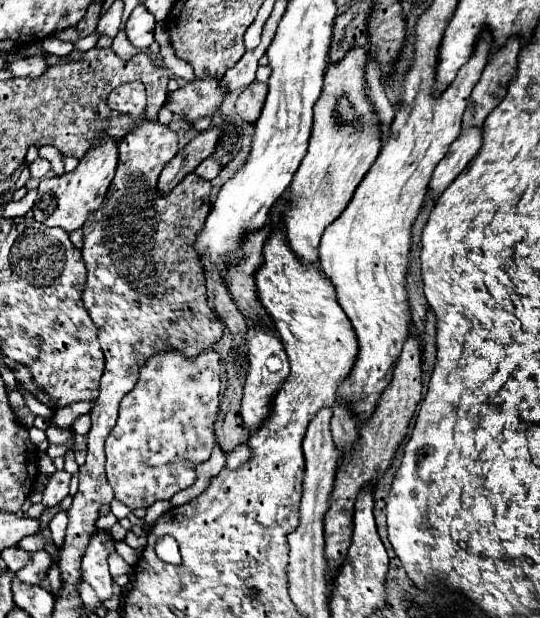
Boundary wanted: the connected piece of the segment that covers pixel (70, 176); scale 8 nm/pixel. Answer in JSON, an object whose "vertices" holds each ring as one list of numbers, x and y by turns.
{"vertices":[[102,133,102,137,98,137,98,141,94,141,94,145,78,161,78,167,72,173,64,173,60,177,48,175,40,181,38,197,32,207,34,219,42,221,48,227,62,227,64,231,80,229,86,223,88,213,98,209,100,203,104,201,106,189,116,171,116,163,118,163,118,141,114,137]]}

